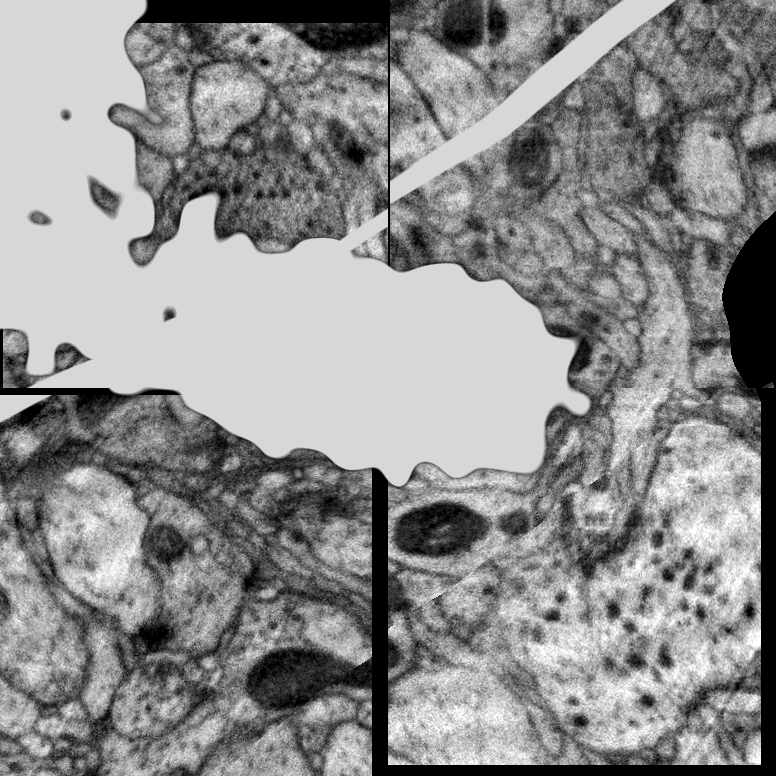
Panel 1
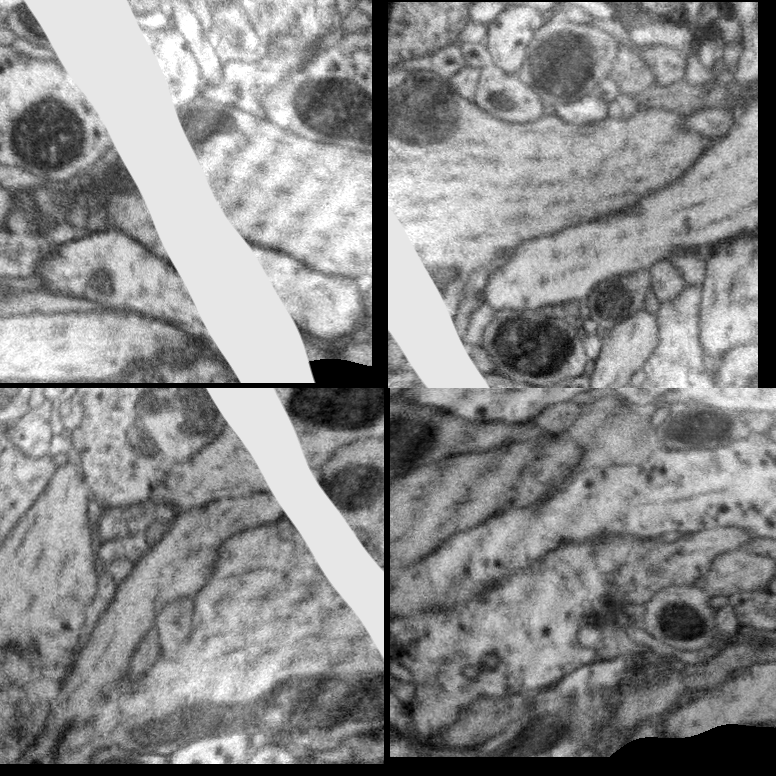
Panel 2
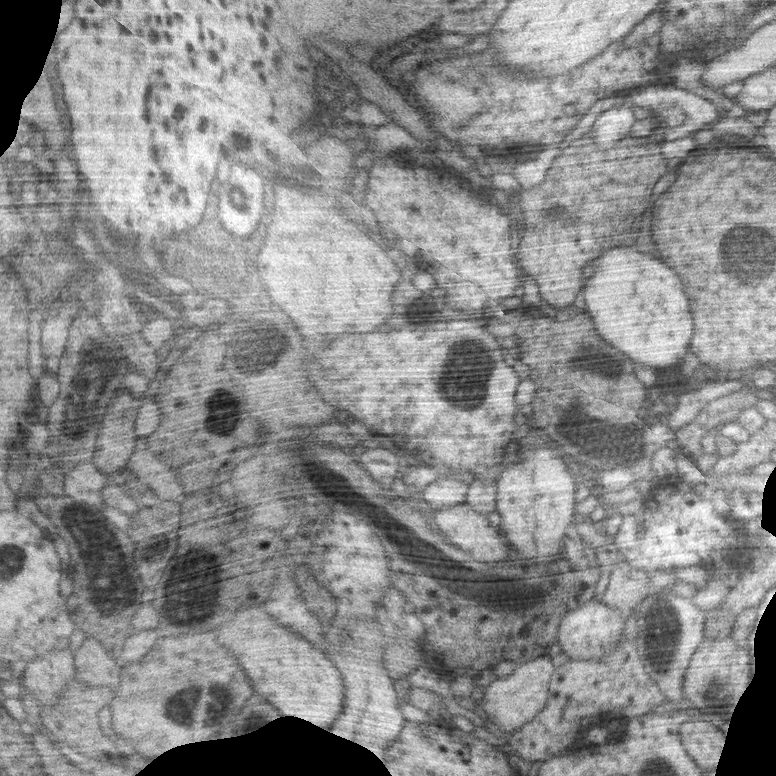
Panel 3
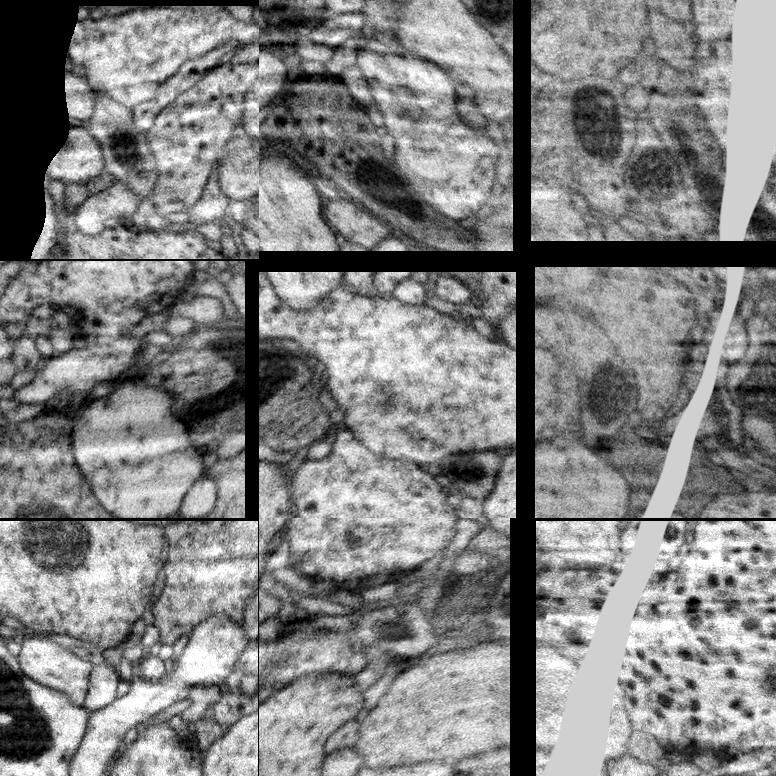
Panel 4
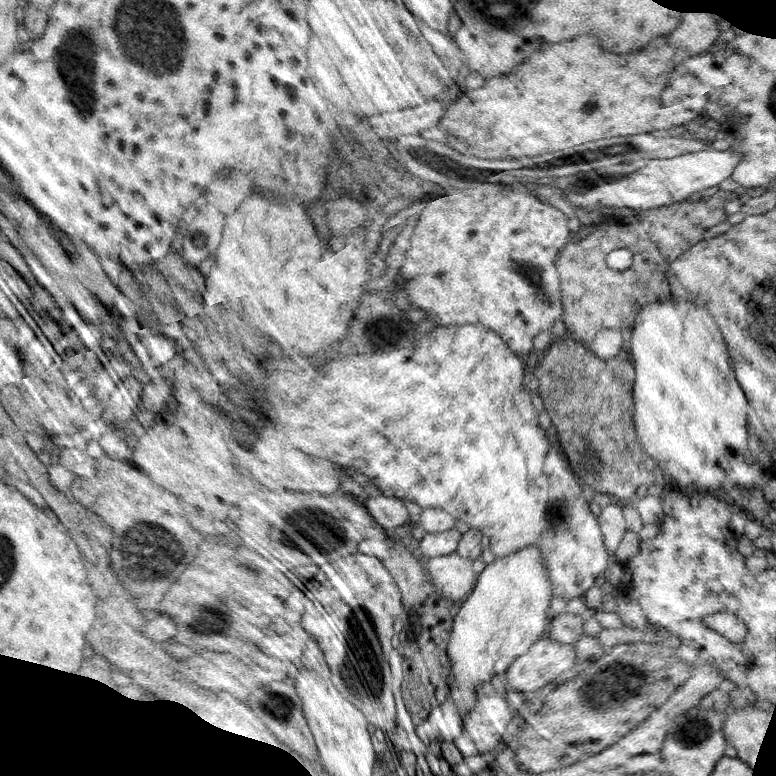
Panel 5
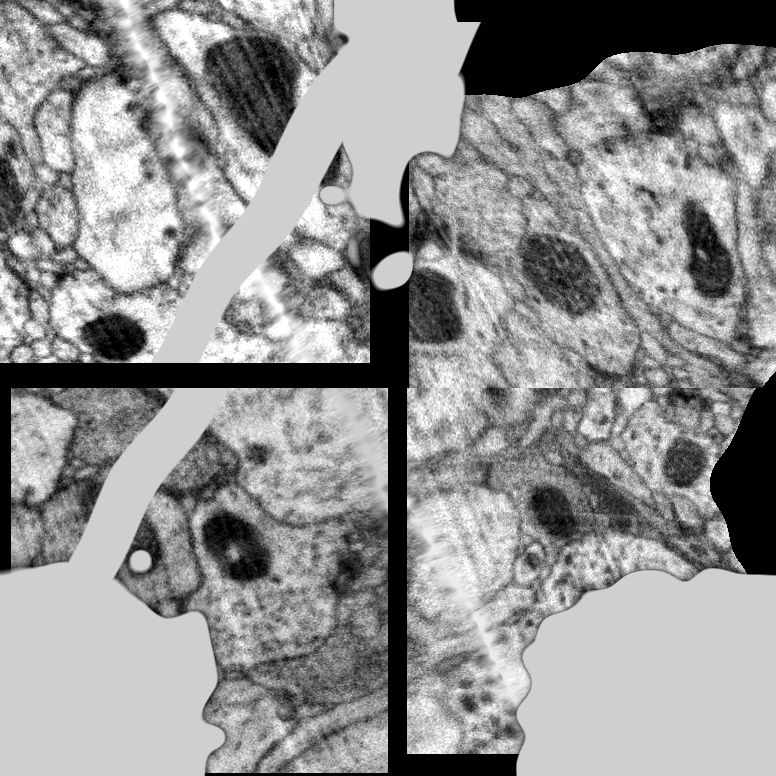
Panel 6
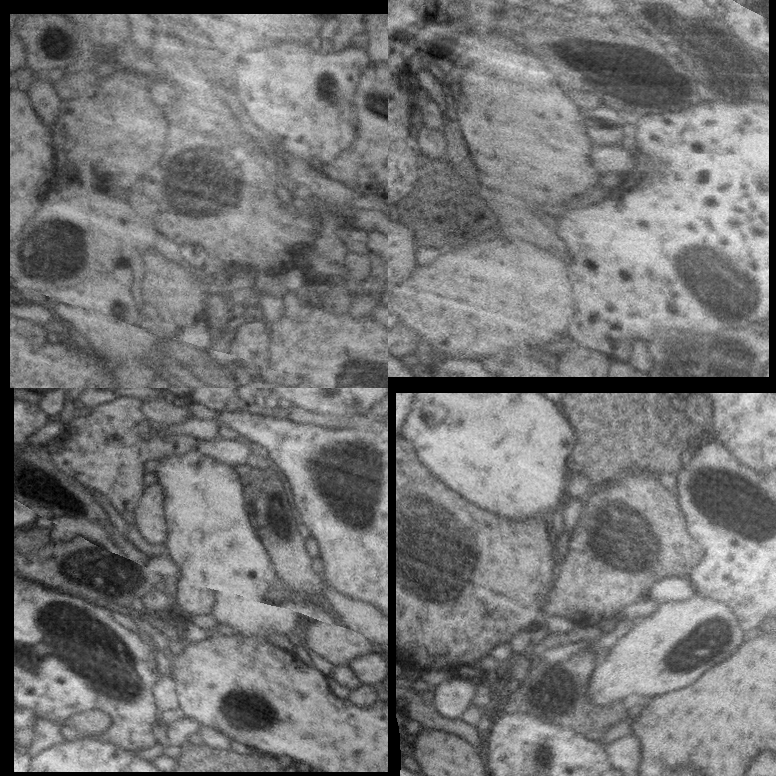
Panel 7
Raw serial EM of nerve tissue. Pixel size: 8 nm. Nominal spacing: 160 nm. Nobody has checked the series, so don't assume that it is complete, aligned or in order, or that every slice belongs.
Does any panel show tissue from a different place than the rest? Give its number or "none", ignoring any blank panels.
2

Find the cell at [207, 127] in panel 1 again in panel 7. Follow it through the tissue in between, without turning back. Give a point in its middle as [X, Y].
[150, 513]

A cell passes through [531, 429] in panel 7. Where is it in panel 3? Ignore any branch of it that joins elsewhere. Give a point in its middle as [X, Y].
[636, 303]

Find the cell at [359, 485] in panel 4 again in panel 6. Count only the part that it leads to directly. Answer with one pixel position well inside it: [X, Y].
[266, 582]

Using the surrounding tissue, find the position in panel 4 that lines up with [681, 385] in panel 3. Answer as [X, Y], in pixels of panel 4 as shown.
[95, 395]

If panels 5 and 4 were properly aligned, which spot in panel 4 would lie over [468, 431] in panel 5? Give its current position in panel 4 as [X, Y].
[403, 366]

